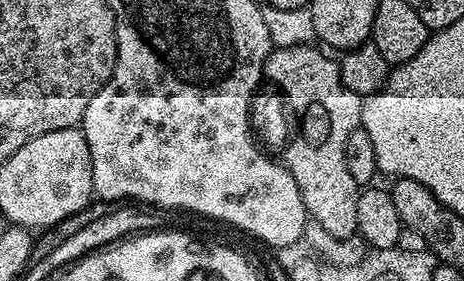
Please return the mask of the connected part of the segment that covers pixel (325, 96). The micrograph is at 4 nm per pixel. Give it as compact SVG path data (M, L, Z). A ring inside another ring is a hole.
M306 45L303 47L279 47L269 52L265 58L265 70L263 72L267 83L270 83L269 91L273 95L281 95L281 100L277 103L277 108L274 109L273 115L277 119L282 119L285 122L285 159L283 158L283 165L291 173L291 177L295 177L295 185L299 185L299 193L303 197L303 205L305 206L308 218L313 219L330 235L333 239L349 239L357 235L357 226L359 225L359 197L361 191L359 184L355 181L355 177L351 177L351 173L347 173L347 161L343 161L343 149L347 145L347 137L351 137L351 133L355 133L355 129L361 126L361 104L363 102L362 96L357 95L351 89L347 89L347 85L343 85L341 80L341 68L338 60L328 59L324 55L324 50L316 51L316 46Z

